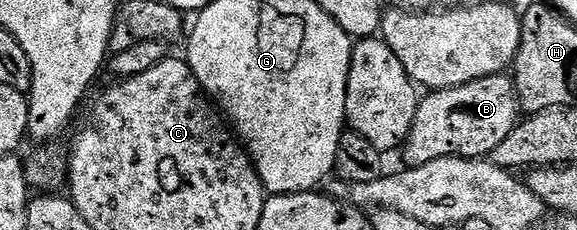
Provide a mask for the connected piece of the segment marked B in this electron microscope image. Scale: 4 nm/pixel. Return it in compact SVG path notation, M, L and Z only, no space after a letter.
M507 75L436 89L426 96L420 100L413 127L401 149L406 164L411 167L446 157L486 158L521 120L519 92L515 90L514 80Z

